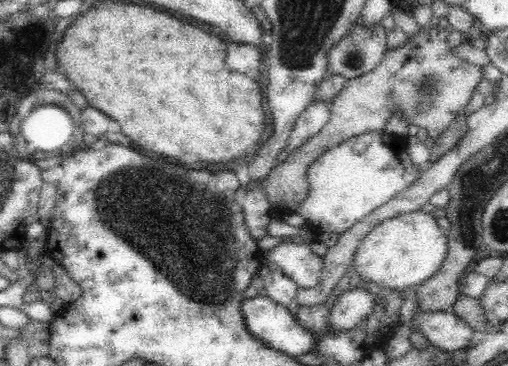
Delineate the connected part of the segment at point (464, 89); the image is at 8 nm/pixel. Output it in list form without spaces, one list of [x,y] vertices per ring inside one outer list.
[[[439,26],[420,28],[415,34],[407,36],[402,47],[387,50],[372,71],[348,80],[332,100],[328,123],[314,137],[302,143],[297,151],[288,155],[284,162],[276,165],[262,181],[274,216],[282,219],[285,214],[292,213],[291,205],[307,196],[308,166],[324,151],[355,135],[385,129],[390,115],[396,111],[401,111],[408,123],[428,131],[428,143],[431,144],[456,119],[456,115],[463,112],[482,81],[482,67],[470,64],[452,52],[462,43],[470,45],[470,35],[468,32],[462,34],[452,26],[447,29],[440,29]]]

